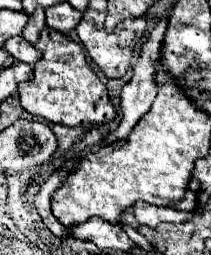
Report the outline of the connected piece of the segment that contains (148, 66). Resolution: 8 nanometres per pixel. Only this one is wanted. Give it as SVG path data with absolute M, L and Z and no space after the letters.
M166 16L160 18L158 24L156 24L156 28L150 34L150 40L142 46L142 52L140 52L140 56L136 60L136 66L134 66L134 74L132 74L130 82L122 88L122 102L120 102L120 106L124 110L122 120L120 120L120 124L118 124L116 130L112 130L112 132L106 134L106 138L104 138L106 144L122 142L130 134L132 126L136 126L136 122L150 110L150 106L152 106L152 102L156 98L156 80L154 80L154 76L156 76L156 68L158 68L158 62L160 62L160 48L162 48L164 34L166 34L166 22L168 22Z

